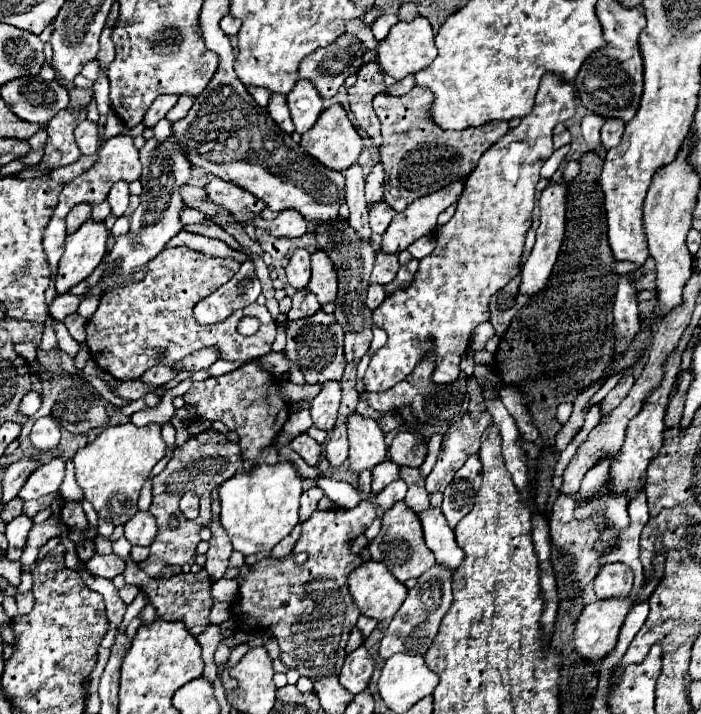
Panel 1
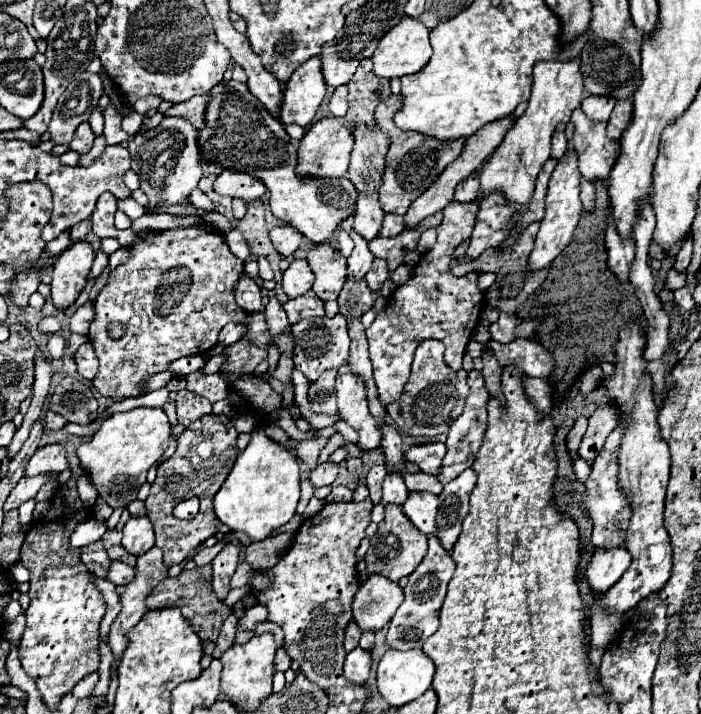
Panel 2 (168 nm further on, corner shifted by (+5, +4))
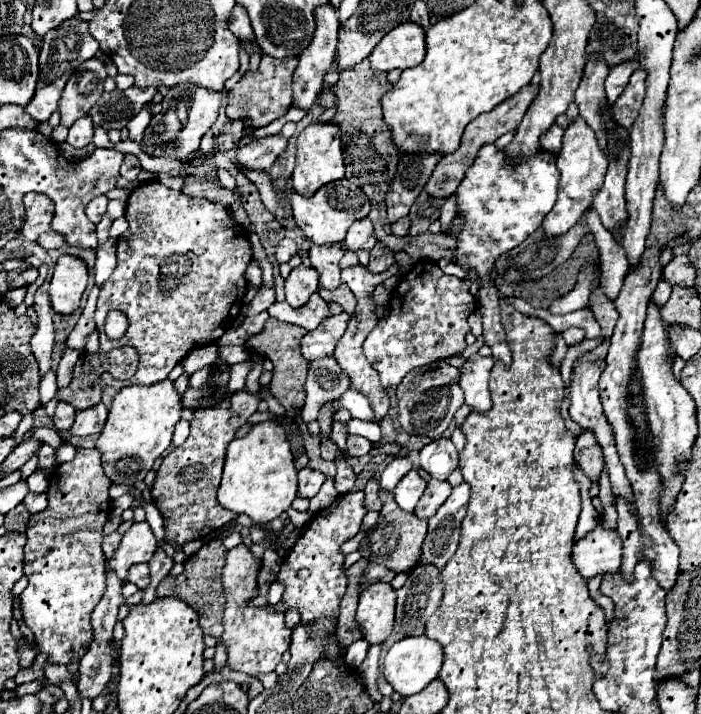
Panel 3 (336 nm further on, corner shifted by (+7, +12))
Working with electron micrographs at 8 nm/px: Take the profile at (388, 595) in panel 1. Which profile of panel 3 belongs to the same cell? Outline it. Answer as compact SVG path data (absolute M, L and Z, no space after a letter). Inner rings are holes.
M378 582L360 594L356 622L368 644L382 644L394 626L396 592L390 584Z

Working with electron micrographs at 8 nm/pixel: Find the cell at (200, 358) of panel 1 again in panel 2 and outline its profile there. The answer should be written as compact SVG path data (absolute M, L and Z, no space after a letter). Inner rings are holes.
M230 322L230 324L226 324L226 326L220 330L218 344L226 348L226 346L238 342L238 340L242 338L242 332L244 332L244 326L240 326L240 324L236 324L236 322Z

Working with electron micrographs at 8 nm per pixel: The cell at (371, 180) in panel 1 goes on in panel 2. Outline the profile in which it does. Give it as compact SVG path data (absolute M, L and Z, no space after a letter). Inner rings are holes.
M378 190L370 192L370 196L358 194L356 214L354 214L354 230L358 230L358 234L362 234L366 240L372 240L374 236L378 236L382 216L384 216L384 210L380 208L380 202L378 202Z

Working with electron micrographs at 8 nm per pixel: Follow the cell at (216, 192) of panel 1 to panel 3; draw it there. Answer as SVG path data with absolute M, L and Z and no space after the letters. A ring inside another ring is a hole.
M266 136L238 148L238 160L244 168L250 170L270 170L274 160L286 150L288 138L284 136Z

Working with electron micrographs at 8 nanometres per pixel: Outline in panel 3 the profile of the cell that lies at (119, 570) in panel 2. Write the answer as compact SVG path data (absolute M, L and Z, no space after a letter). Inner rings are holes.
M136 564L136 568L132 568L132 572L128 572L128 580L132 584L136 584L140 590L148 588L148 584L150 584L150 568L148 568L148 564Z

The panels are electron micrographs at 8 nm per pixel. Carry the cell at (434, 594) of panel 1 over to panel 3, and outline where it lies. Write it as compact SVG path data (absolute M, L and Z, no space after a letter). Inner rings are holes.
M432 564L418 566L396 592L396 626L404 628L408 636L424 634L424 624L436 612L440 600L442 582L438 568L432 568Z

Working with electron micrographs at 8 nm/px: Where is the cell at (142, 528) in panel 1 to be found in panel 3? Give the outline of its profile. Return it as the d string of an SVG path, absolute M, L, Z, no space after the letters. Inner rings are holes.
M134 522L132 528L124 534L118 550L108 560L108 568L116 572L116 576L122 580L122 584L128 582L128 570L134 564L148 562L152 554L158 548L158 541L149 524L146 522Z

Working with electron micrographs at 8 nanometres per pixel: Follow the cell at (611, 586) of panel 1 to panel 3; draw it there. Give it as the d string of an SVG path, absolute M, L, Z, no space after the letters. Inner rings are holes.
M598 524L574 544L572 562L584 578L612 574L620 570L622 564L622 540L614 530L606 530Z

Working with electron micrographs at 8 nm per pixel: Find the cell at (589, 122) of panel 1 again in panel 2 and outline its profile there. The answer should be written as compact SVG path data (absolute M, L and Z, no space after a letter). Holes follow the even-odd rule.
M588 96L582 100L582 110L592 122L606 122L610 118L610 112L614 108L614 100L604 98L604 96Z

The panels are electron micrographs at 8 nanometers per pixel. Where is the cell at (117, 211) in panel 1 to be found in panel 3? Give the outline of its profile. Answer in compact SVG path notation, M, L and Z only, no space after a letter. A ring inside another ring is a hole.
M96 196L88 206L86 206L86 216L92 224L98 224L100 218L106 214L106 204L108 204L108 198L106 196Z

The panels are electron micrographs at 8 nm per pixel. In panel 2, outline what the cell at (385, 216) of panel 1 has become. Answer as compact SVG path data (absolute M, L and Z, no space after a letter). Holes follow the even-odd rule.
M384 214L380 236L396 236L402 230L404 230L402 216L398 216L398 214Z

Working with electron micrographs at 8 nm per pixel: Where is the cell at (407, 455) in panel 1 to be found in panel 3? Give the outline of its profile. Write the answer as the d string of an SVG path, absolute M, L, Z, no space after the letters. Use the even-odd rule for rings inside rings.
M436 438L420 450L420 464L432 478L446 480L458 468L458 450L450 438Z

